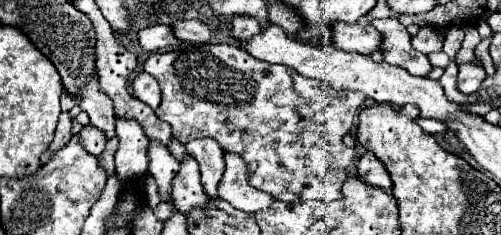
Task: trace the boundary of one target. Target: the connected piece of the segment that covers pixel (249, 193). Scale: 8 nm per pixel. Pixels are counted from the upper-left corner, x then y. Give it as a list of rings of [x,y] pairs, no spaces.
[[[224,152],[224,176],[218,184],[218,198],[230,202],[238,210],[258,212],[274,202],[274,198],[262,190],[256,190],[248,182],[248,166],[236,152]]]

